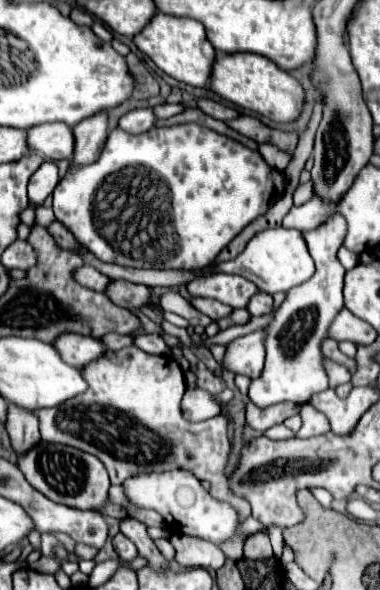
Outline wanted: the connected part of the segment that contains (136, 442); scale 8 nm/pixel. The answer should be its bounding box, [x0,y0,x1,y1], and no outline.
[32,346,250,520]

